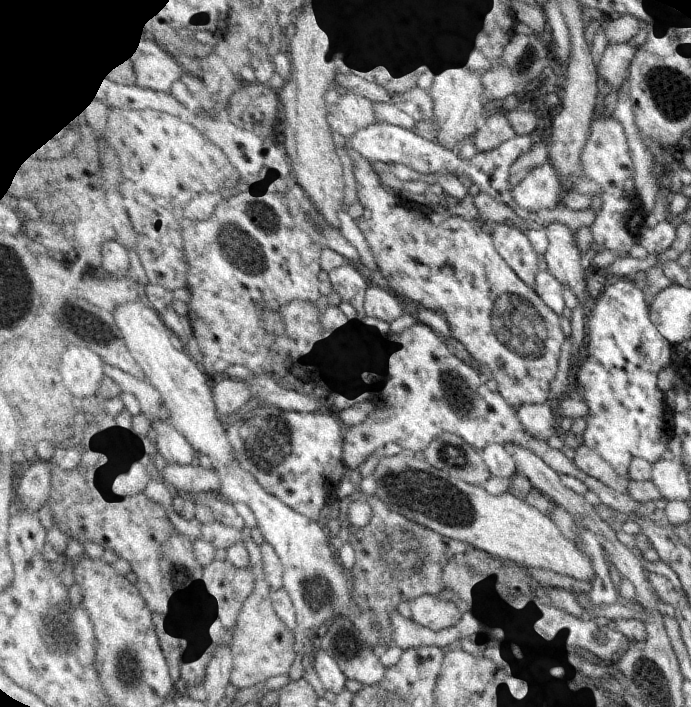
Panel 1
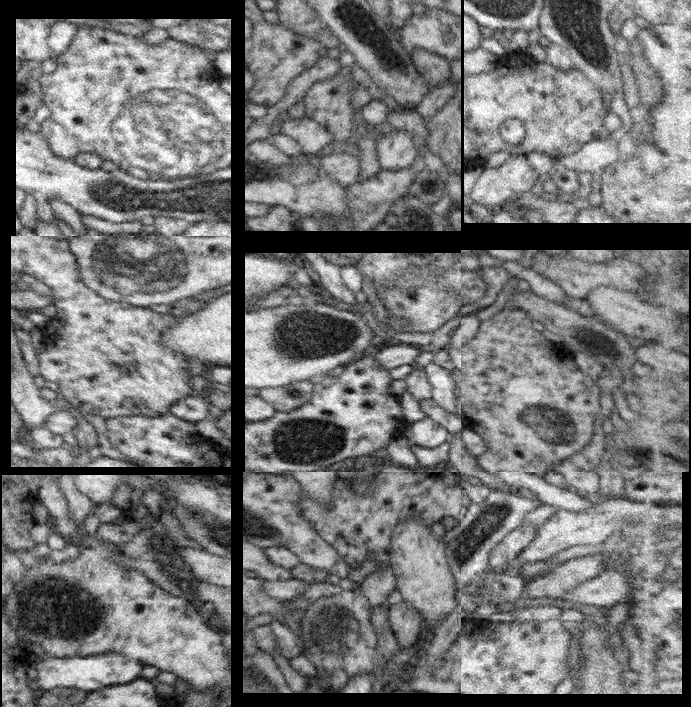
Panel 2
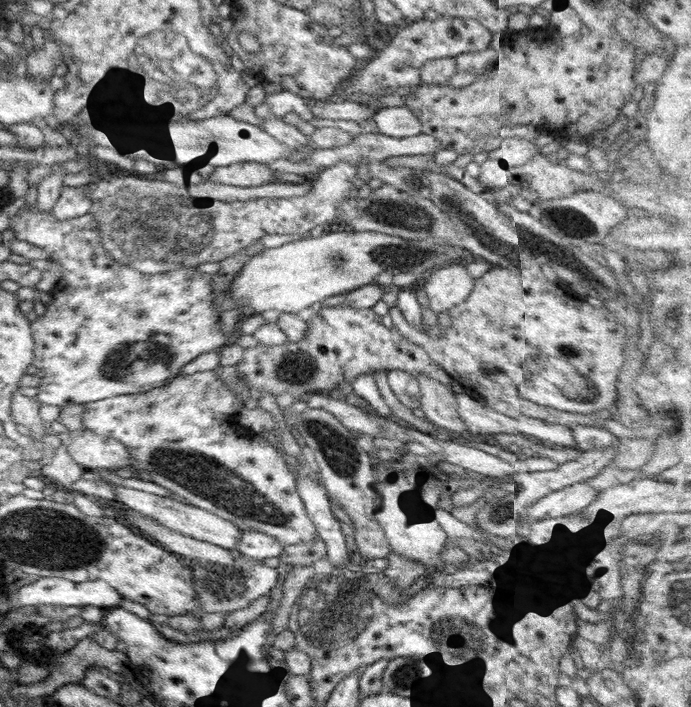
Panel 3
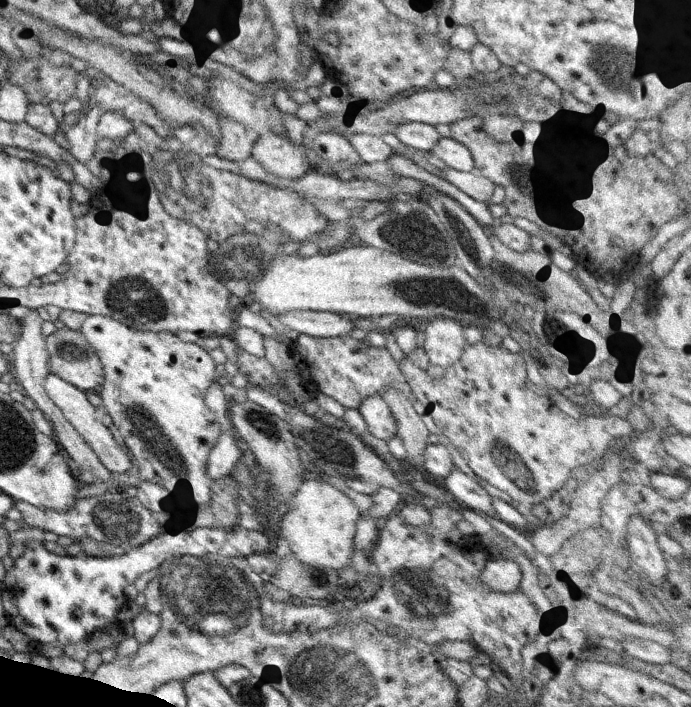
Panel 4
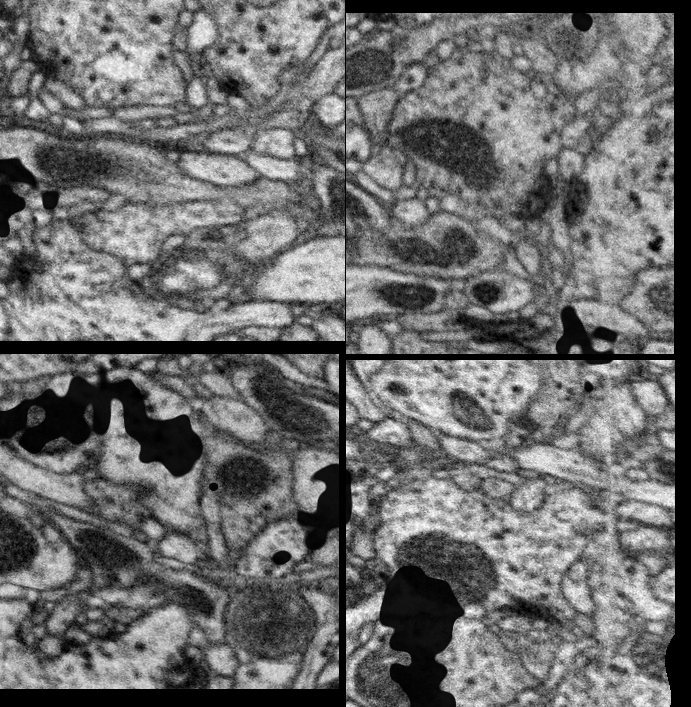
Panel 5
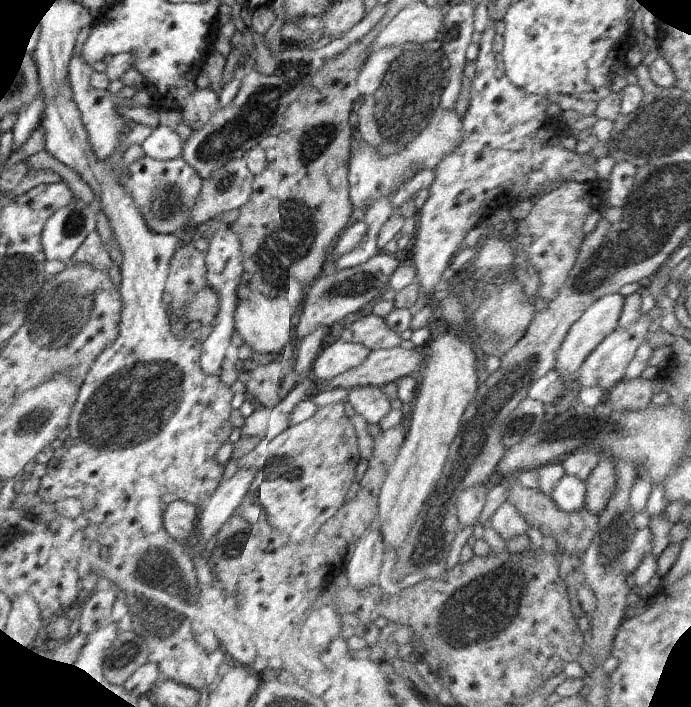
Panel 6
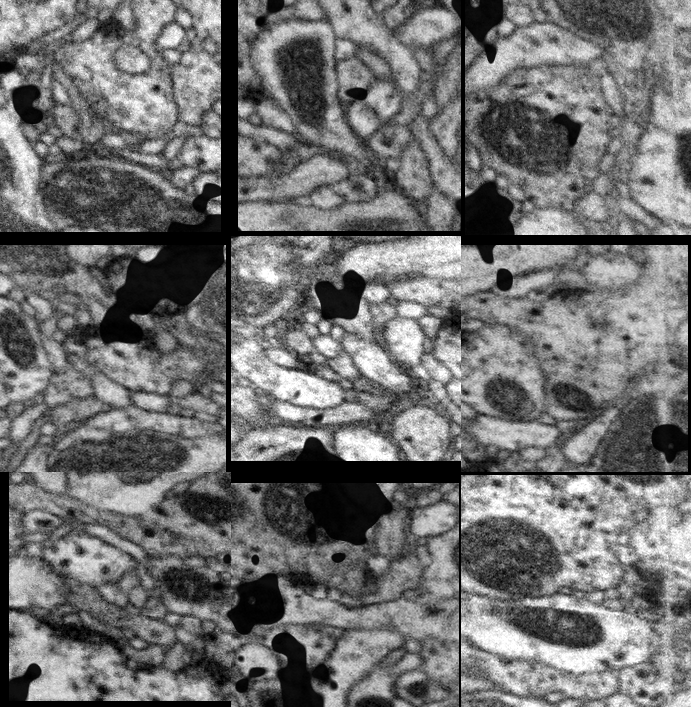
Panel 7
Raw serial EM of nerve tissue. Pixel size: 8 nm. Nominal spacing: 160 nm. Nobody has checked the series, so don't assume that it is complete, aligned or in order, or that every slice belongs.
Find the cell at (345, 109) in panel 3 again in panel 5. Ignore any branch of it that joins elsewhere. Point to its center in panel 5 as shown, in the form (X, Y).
(329, 111)

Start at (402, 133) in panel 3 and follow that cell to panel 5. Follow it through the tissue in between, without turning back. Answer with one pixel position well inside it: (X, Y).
(353, 143)

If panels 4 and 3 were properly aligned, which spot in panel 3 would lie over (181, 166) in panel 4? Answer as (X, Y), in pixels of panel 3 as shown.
(151, 220)

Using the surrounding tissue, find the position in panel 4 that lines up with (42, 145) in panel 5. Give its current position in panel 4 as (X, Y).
(155, 79)

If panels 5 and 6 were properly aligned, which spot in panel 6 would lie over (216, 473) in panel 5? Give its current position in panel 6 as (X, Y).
(301, 211)

